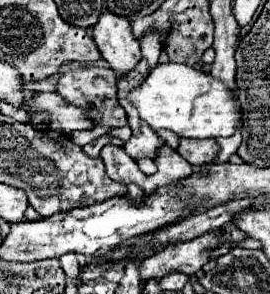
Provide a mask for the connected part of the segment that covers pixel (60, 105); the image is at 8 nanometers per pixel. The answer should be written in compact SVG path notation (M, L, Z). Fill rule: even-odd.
M36 93L22 105L28 109L28 113L46 111L50 115L50 129L60 133L68 135L76 129L94 129L94 121L88 119L88 115L80 107L68 103L58 93Z

